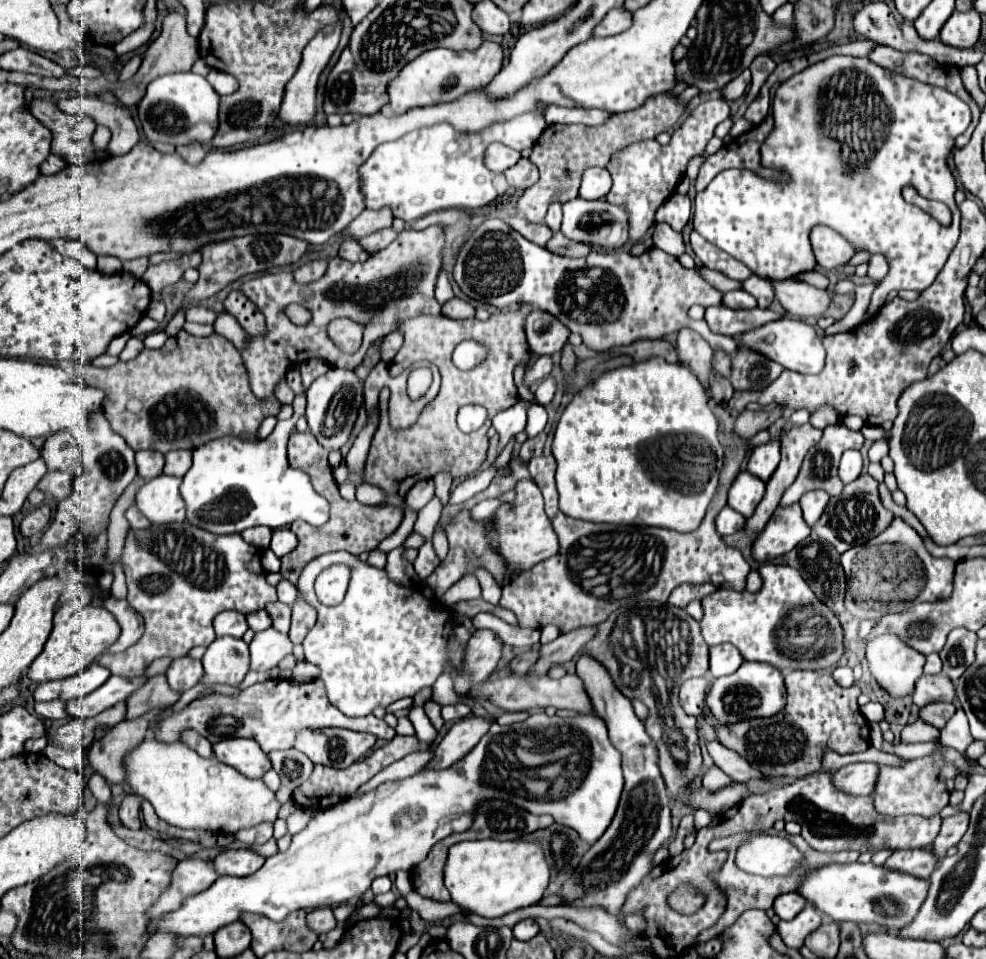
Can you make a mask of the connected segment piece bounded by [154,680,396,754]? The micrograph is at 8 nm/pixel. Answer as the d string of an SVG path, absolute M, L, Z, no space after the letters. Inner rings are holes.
M266 680L262 684L254 684L242 690L236 696L212 694L208 698L192 700L182 712L154 726L154 736L164 742L176 742L182 730L194 728L196 732L206 736L212 744L234 736L254 738L260 744L260 748L268 754L270 750L292 748L294 732L300 728L326 728L326 726L368 732L382 740L392 740L396 734L384 720L378 720L374 714L368 714L364 718L344 716L326 700L324 684L320 680L312 680L306 686L290 686L286 680ZM228 718L236 718L236 720L228 720Z

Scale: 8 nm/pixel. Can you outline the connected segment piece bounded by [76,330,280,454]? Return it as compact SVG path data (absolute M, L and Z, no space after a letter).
M182 330L182 334L168 338L160 350L144 348L134 360L116 362L110 368L96 368L92 364L76 366L76 374L82 376L88 386L100 388L104 392L102 412L110 420L112 430L120 434L132 450L158 450L166 454L168 450L178 448L194 450L196 446L228 434L254 434L266 416L274 416L280 410L276 398L262 402L250 392L248 374L240 352L228 338L216 332L206 338L196 338Z

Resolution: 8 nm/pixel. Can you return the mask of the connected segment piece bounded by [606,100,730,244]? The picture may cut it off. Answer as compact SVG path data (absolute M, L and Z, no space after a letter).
M706 100L696 110L692 110L692 114L680 128L676 128L672 140L666 146L658 144L656 140L642 140L626 146L612 156L612 160L608 162L608 172L614 184L606 200L614 206L624 206L624 210L628 210L630 244L636 244L646 236L648 228L654 224L654 214L658 206L662 206L670 198L670 194L686 174L688 162L704 154L708 140L714 136L714 128L728 116L730 108L726 100Z

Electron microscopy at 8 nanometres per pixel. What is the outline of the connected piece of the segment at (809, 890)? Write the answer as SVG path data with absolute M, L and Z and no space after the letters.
M826 864L804 872L798 894L804 896L826 918L836 922L868 922L880 924L888 932L896 932L912 922L928 892L928 882L910 874L884 870L874 864Z

